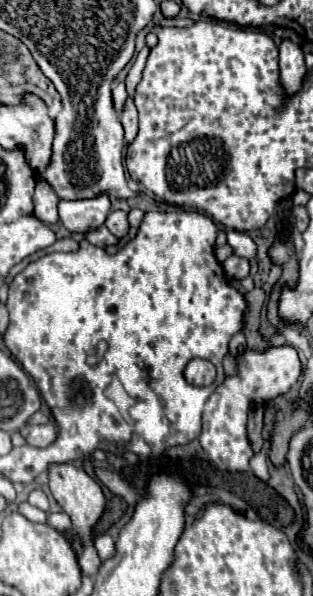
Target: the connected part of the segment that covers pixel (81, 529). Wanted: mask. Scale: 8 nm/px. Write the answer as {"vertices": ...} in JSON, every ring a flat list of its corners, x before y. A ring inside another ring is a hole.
{"vertices":[[52,464,52,466,48,466,48,486,50,486,50,492,56,498,56,502,72,518,74,530,82,538,84,552,78,556,78,564,82,568,82,574,94,576,98,572,100,564,102,564,102,560,98,558,98,554,94,550,94,544,92,544,92,526,102,516,104,504,106,504,104,494,102,494,102,488,82,468,76,468,74,464]]}

